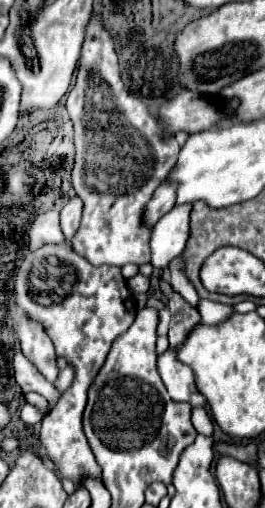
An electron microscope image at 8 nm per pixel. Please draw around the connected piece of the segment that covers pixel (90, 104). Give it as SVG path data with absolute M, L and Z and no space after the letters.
M93 17L87 25L87 37L81 51L81 67L77 73L77 83L67 97L67 111L75 125L75 151L77 151L71 181L77 195L85 203L81 227L71 239L71 247L79 255L89 259L93 265L109 263L123 267L127 263L135 265L151 263L151 247L149 247L151 227L145 225L143 219L145 205L151 201L157 185L165 181L167 175L171 173L173 165L177 163L177 153L181 147L175 141L175 137L165 131L161 121L157 121L157 117L147 109L147 105L123 85L113 39L101 27L97 17Z

